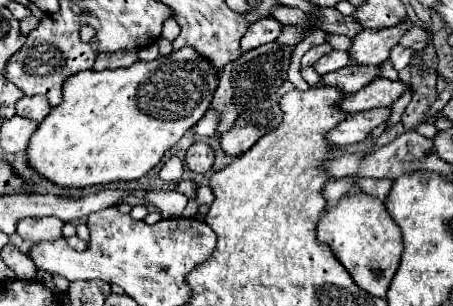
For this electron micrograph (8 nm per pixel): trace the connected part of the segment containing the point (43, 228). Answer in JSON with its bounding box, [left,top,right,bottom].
[17,216,63,244]

